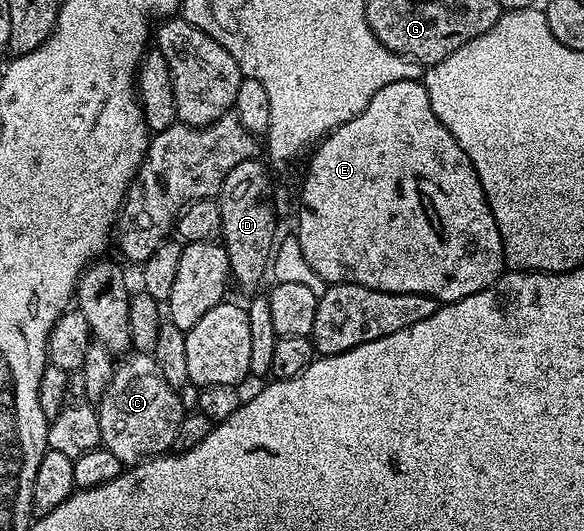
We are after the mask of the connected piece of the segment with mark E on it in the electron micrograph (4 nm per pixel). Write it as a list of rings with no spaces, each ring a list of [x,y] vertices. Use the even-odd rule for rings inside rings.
[[[399,81],[398,83],[390,83],[390,87],[382,87],[382,91],[378,91],[378,95],[374,95],[374,99],[370,99],[366,111],[362,111],[357,117],[345,123],[345,125],[340,125],[332,130],[331,133],[327,134],[327,136],[315,146],[314,151],[316,151],[316,154],[313,155],[312,162],[308,165],[308,174],[304,177],[304,186],[300,189],[300,201],[298,197],[298,203],[302,205],[300,209],[300,229],[298,229],[298,236],[301,241],[302,254],[305,255],[306,263],[314,269],[322,280],[327,283],[349,281],[350,283],[358,283],[359,285],[365,285],[371,289],[386,291],[387,293],[417,293],[418,295],[433,297],[438,303],[447,303],[449,301],[457,301],[458,299],[466,299],[466,295],[474,295],[478,291],[490,288],[490,286],[496,284],[496,281],[505,272],[506,262],[504,259],[504,248],[502,247],[502,235],[498,231],[498,223],[486,203],[486,195],[482,191],[482,183],[478,179],[478,171],[474,171],[474,163],[470,163],[466,151],[462,151],[462,147],[458,147],[454,135],[450,135],[448,128],[434,115],[434,107],[430,103],[428,93],[424,90],[424,86],[420,81]]]

